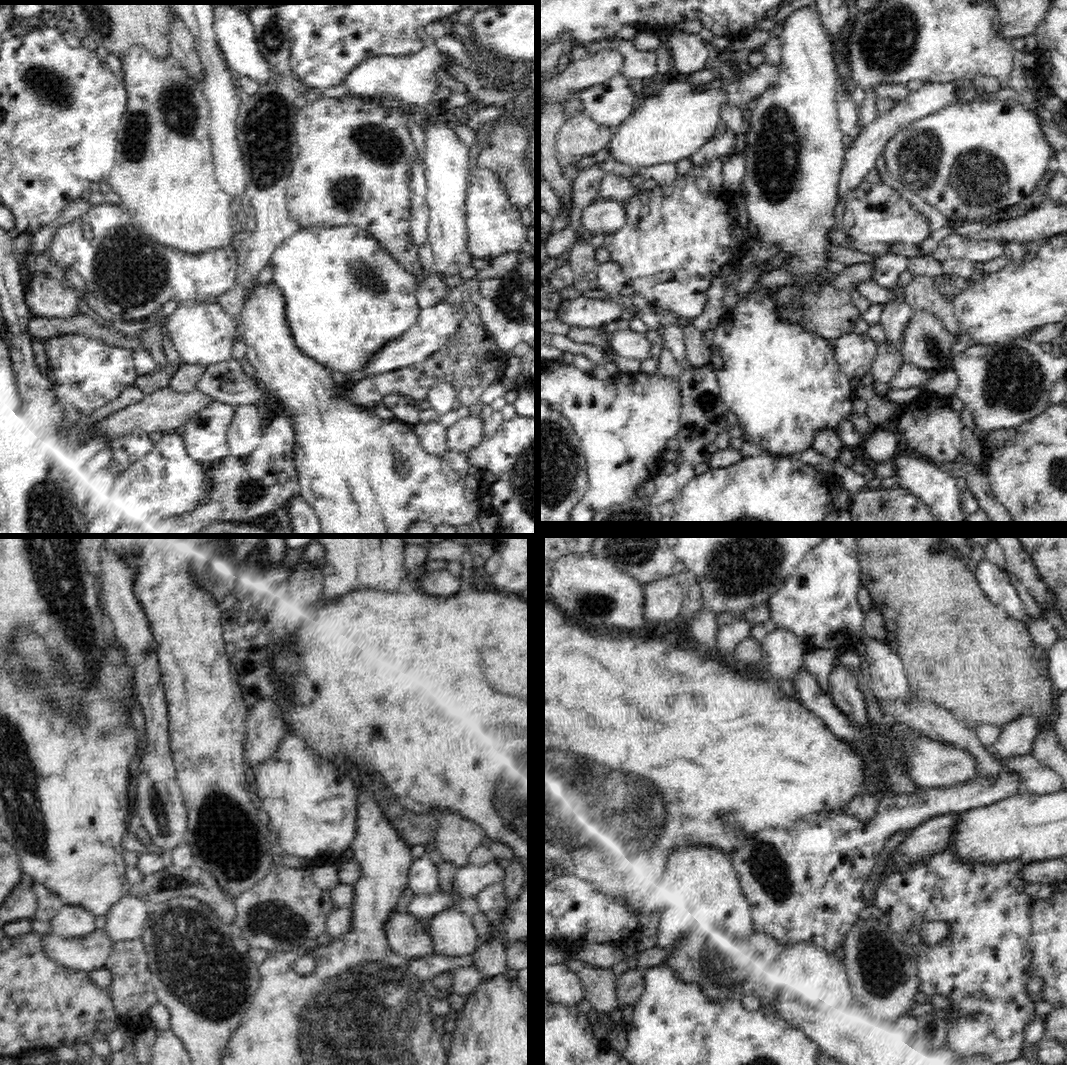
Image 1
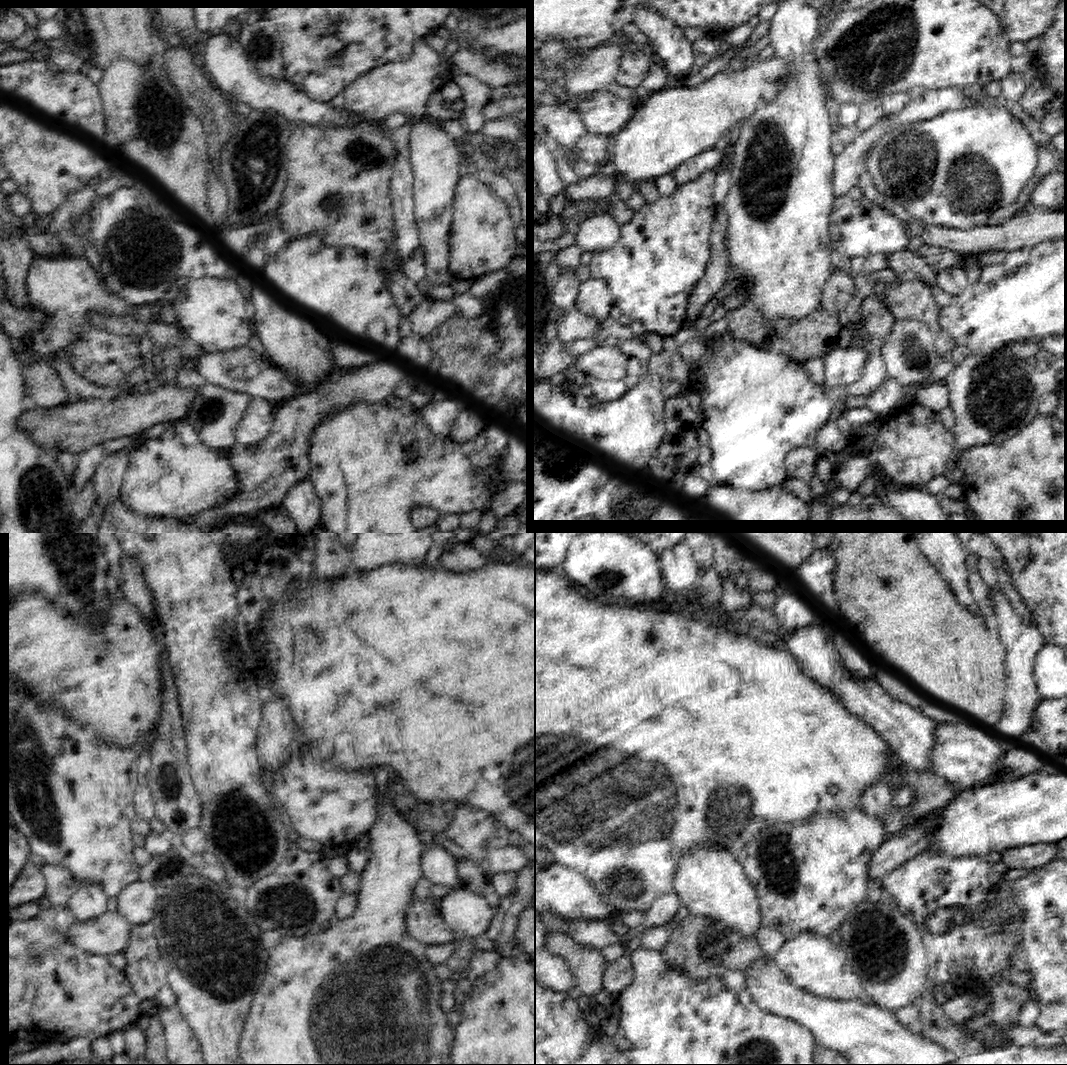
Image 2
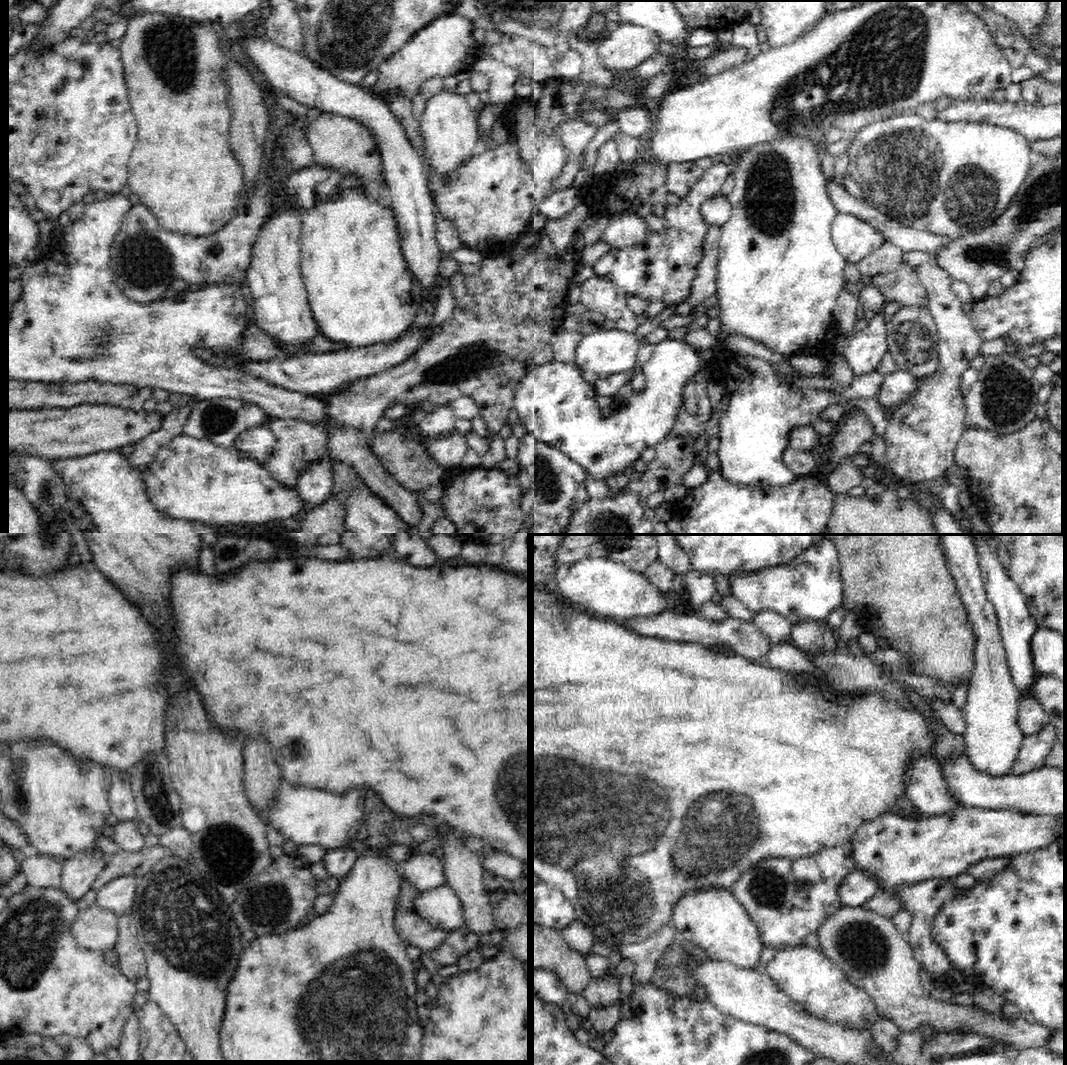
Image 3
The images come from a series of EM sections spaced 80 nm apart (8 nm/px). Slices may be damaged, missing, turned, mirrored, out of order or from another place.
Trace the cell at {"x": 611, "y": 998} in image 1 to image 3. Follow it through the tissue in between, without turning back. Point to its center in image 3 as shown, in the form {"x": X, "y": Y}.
{"x": 543, "y": 948}

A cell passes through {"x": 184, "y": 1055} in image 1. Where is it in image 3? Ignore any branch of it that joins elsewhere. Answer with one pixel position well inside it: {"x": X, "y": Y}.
{"x": 161, "y": 1048}

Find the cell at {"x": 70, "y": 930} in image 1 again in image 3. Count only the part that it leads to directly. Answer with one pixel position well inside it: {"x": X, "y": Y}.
{"x": 78, "y": 875}

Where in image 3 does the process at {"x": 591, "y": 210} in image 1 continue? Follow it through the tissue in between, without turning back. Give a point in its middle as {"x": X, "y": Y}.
{"x": 624, "y": 230}

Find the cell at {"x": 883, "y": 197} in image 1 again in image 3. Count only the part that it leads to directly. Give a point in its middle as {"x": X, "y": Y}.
{"x": 854, "y": 238}

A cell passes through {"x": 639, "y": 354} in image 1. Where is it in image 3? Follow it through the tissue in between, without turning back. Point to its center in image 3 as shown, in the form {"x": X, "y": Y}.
{"x": 614, "y": 351}

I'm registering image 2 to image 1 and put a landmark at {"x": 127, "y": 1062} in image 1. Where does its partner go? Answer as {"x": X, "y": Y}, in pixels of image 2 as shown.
{"x": 138, "y": 1049}

